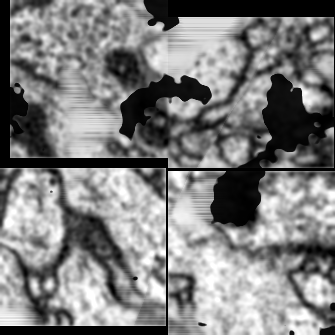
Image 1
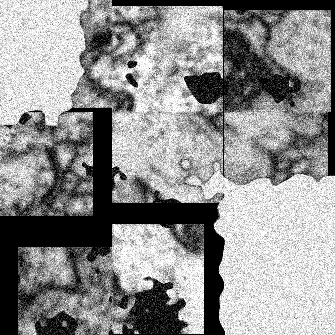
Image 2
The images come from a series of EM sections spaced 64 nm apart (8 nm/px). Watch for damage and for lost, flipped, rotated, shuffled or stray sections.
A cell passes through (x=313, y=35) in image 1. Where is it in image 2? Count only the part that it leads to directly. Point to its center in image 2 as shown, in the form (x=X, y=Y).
(x=65, y=152)

